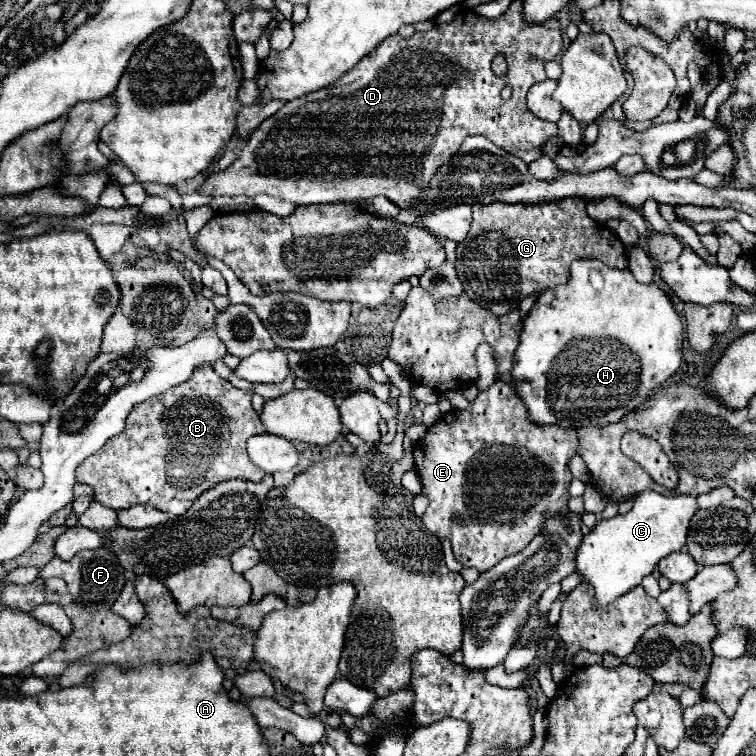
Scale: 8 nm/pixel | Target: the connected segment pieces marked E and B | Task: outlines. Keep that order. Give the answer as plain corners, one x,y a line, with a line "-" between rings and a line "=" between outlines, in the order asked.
494,381
486,391
478,393
478,397
468,405
468,409
464,411
450,411
438,417
438,421
428,429
426,437
422,441
416,443
414,447
414,463
416,463
416,471
422,477
422,495
428,497
428,507
422,515
424,525
428,527
428,531
432,531
436,537
448,537
452,543
452,551
456,561
462,567
474,567
480,573
492,569
496,563
500,563
504,557
510,557
512,553
520,553
520,549
524,549
534,535
540,533
544,519
556,515
556,513
564,513
564,507
568,507
568,485
570,485
570,471
568,471
568,461
570,457
576,453
578,449
578,437
576,437
576,429
562,429
558,425
536,425
528,419
528,407
524,405
524,401
514,393
510,383
504,381
=
196,367
196,373
192,373
188,381
148,399
144,405
134,405
126,419
124,431
108,439
106,445
92,457
84,459
76,469
76,479
78,483
90,485
94,489
94,499
110,509
150,505
170,515
182,515
200,493
220,481
244,479
258,483
262,481
264,471
250,463
246,455
246,441
256,433
264,433
266,429
250,399
250,391
236,389
230,385
230,381
220,379
216,373
204,373
202,367

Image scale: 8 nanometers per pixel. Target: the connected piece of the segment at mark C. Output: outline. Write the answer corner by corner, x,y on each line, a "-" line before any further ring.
646,489
644,493
638,493
634,507
626,515
598,521
594,531
584,535
576,555
576,571
594,587
596,605
604,607
612,603
618,595
640,585
660,559
680,551
686,545
688,525
696,509
696,495
664,497

